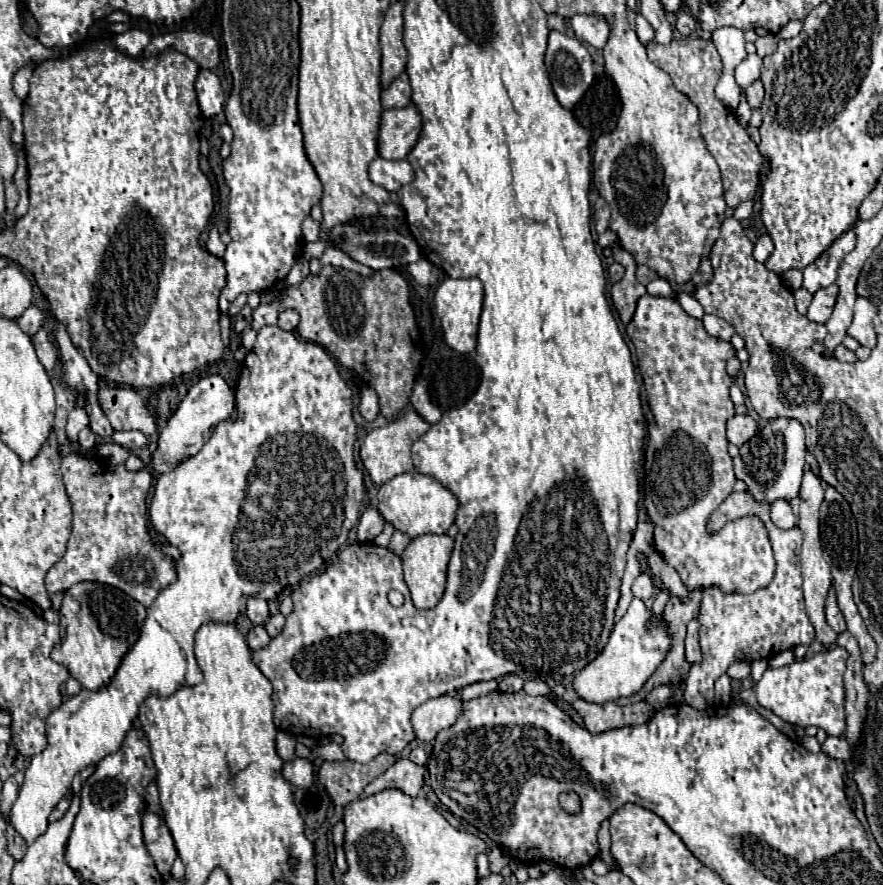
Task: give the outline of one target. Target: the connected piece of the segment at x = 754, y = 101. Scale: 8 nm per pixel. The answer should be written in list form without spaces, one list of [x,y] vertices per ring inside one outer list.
[[[759,79],[753,81],[753,83],[747,87],[745,95],[747,95],[747,101],[749,101],[749,105],[751,105],[753,109],[761,107],[761,101],[763,101],[763,83],[761,83]]]

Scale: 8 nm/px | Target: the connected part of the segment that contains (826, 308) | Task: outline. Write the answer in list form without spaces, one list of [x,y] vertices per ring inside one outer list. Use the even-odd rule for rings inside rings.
[[[829,285],[825,289],[819,289],[813,295],[813,301],[811,301],[809,309],[807,309],[807,319],[813,321],[813,323],[825,323],[833,313],[837,293],[839,293],[837,285]]]

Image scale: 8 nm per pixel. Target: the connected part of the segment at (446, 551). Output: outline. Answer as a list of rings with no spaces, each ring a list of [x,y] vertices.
[[[419,535],[411,539],[409,547],[403,551],[401,561],[403,561],[403,573],[405,573],[405,583],[411,591],[413,603],[419,609],[431,609],[435,607],[443,593],[445,593],[445,579],[447,579],[447,563],[453,551],[453,539],[449,535]]]

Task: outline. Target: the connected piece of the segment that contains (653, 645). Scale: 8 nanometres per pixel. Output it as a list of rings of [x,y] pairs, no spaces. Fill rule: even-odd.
[[[633,599],[627,613],[615,623],[615,629],[603,653],[575,675],[573,689],[579,697],[591,703],[605,703],[617,701],[619,697],[631,697],[663,663],[667,651],[671,649],[671,643],[673,639],[667,631],[667,623],[661,617],[655,617],[641,599]]]

